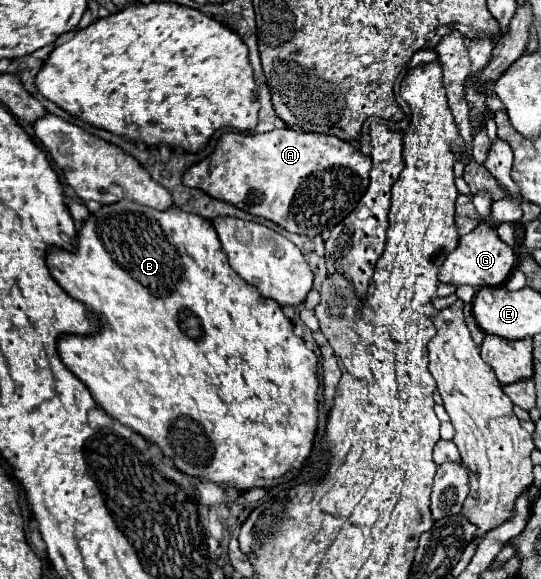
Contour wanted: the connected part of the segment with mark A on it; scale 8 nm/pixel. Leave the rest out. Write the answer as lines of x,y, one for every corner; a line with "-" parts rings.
278,128
264,134
226,132
220,136
214,152
208,158
192,164
184,172
182,184
200,188
212,198
230,202
244,212
272,220
288,232
318,236
332,230
336,222
344,220
344,216
356,208
360,196
364,196
368,188
370,168
372,162
368,156
364,156
352,144
330,134
298,132
294,128

